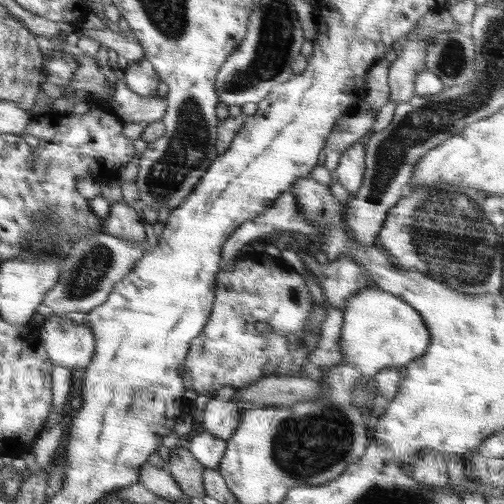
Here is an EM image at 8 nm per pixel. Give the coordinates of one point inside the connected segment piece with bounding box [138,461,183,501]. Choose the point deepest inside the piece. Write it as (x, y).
(159, 481)

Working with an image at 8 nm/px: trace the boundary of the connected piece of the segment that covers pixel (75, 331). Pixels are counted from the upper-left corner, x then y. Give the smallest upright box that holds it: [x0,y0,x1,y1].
[39,315,96,369]

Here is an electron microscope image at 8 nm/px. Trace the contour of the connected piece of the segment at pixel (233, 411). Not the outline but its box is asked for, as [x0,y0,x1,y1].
[202,398,242,441]

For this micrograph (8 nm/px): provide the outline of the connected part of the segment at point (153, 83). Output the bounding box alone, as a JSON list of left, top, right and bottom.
[121,58,160,97]

